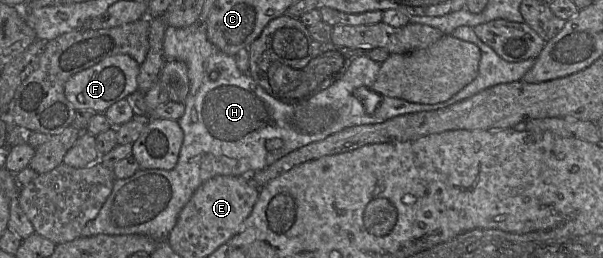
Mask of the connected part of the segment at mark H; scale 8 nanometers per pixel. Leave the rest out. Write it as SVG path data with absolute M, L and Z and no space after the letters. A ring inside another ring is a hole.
M198 20L185 28L167 26L163 45L165 59L185 62L188 67L190 80L189 94L184 101L185 111L177 121L184 134L177 164L171 170L139 168L131 177L115 179L111 194L108 196L96 218L84 227L81 237L91 237L100 234L137 234L148 236L155 241L167 240L168 234L176 224L179 213L194 192L200 185L215 176L250 175L255 171L270 166L276 160L300 147L323 140L329 135L348 127L383 123L404 114L445 108L497 84L520 81L535 63L535 58L529 58L520 62L504 60L490 46L476 36L473 28L465 25L456 28L451 35L460 40L475 44L481 52L481 59L476 78L444 102L421 104L396 97L380 96L371 91L371 89L377 78L381 63L366 56L361 56L353 59L344 75L326 89L323 89L302 103L288 104L269 95L249 74L242 73L238 69L234 56L225 54L214 46L208 39L206 22ZM273 138L281 139L283 146L276 151L269 152L265 144L269 139Z

